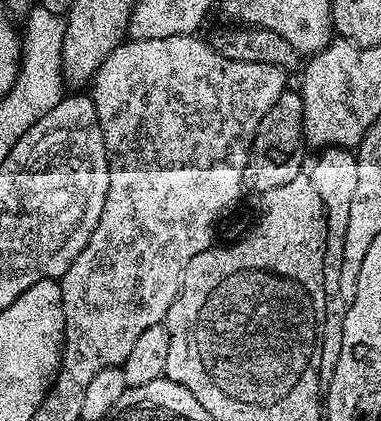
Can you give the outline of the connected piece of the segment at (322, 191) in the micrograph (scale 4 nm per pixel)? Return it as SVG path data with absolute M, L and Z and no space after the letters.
M327 148L321 153L322 156L314 164L314 172L309 173L311 182L316 186L316 191L320 194L320 202L324 202L324 210L326 211L326 246L327 252L324 254L324 294L326 295L326 313L324 314L324 326L322 327L322 353L320 354L320 382L323 386L328 386L334 377L334 367L340 358L340 350L342 349L342 339L344 338L344 318L346 317L346 310L348 305L344 302L344 298L340 298L340 266L344 266L344 254L340 251L344 246L344 236L348 234L348 217L352 211L352 198L356 195L356 182L358 181L358 157L353 151L345 148Z

